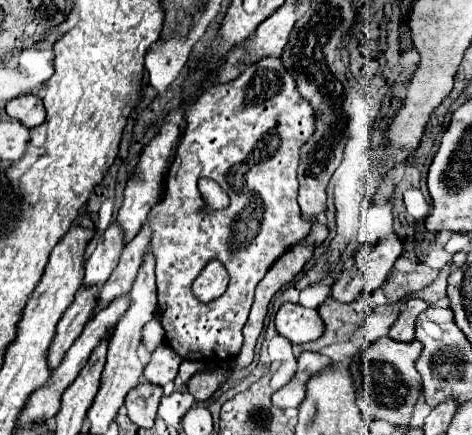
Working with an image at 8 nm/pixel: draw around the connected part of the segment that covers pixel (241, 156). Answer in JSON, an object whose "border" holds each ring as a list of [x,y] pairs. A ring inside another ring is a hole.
{"border":[[[263,58],[257,64],[247,66],[229,84],[207,88],[187,110],[187,126],[183,130],[179,148],[165,176],[165,194],[157,206],[149,212],[151,224],[151,250],[157,258],[157,294],[161,322],[169,346],[185,360],[231,360],[243,346],[241,328],[247,322],[249,308],[253,304],[253,290],[263,280],[267,270],[293,246],[307,240],[311,222],[301,216],[297,204],[297,166],[299,148],[311,138],[315,130],[313,108],[303,100],[295,88],[295,80],[285,70],[279,58]],[[199,178],[215,180],[229,196],[229,206],[223,210],[209,210],[197,188]],[[219,260],[229,272],[229,286],[223,296],[203,304],[193,292],[191,284],[197,272],[207,262]]]}

